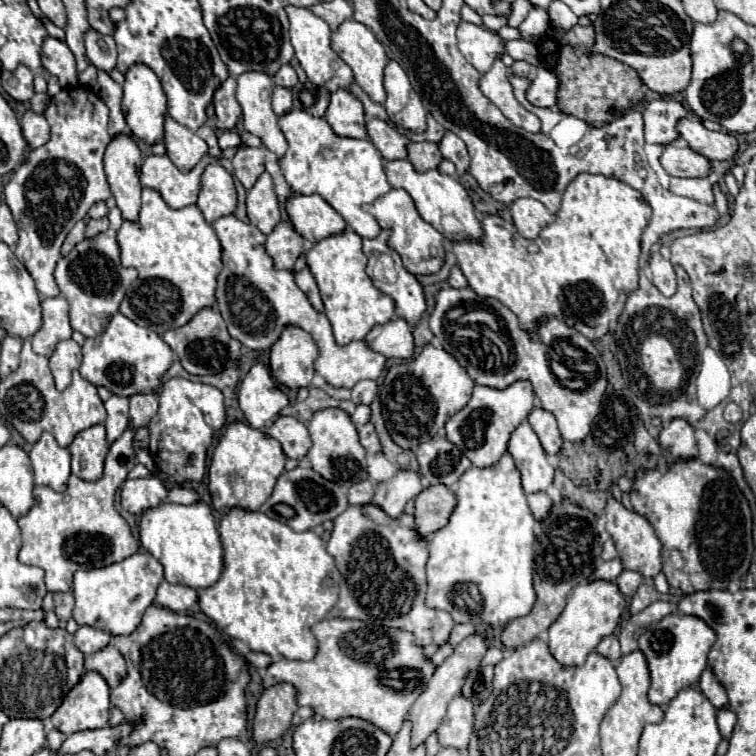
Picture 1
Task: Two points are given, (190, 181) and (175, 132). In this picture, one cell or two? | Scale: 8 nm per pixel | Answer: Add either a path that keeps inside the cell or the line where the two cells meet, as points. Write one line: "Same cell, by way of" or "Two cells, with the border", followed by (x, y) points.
Two cells, with the border (167, 155), (170, 161), (182, 173), (189, 173), (203, 158), (208, 157)

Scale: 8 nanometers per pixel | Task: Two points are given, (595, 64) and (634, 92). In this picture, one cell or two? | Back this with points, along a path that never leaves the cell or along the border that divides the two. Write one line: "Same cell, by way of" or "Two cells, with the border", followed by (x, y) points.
Same cell, by way of (616, 77)

